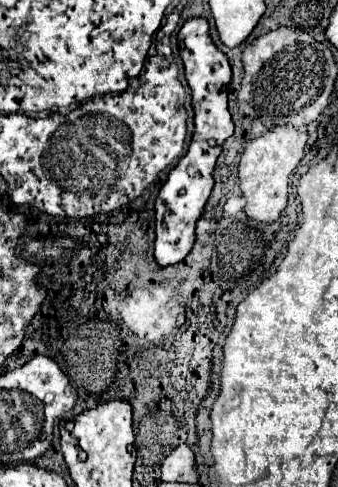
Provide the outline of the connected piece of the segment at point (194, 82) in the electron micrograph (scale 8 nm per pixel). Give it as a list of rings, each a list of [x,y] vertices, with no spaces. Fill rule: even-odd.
[[[202,16],[186,20],[178,32],[178,48],[180,48],[180,58],[184,62],[186,80],[191,90],[195,130],[188,154],[170,172],[156,200],[154,256],[160,266],[182,262],[184,256],[192,250],[192,244],[196,238],[194,224],[202,216],[204,204],[210,198],[210,192],[214,186],[212,170],[214,170],[216,158],[220,156],[220,150],[222,150],[220,146],[234,132],[234,124],[226,106],[232,72],[230,72],[228,58],[214,46],[208,34],[208,20]]]

